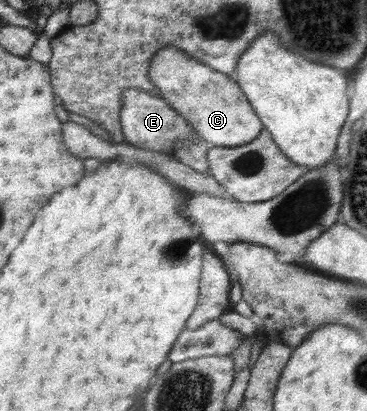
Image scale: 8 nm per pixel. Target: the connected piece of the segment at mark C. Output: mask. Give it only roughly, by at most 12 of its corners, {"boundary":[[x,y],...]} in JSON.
{"boundary":[[177,46],[149,78],[212,146],[264,128],[239,84]]}

